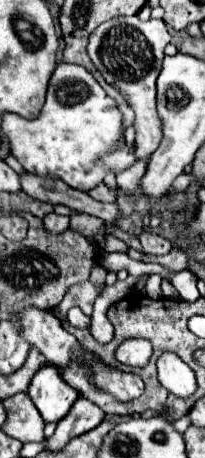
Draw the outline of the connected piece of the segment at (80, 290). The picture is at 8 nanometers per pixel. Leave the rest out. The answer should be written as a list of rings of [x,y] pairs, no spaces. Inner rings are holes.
[[[82,282],[82,284],[76,284],[74,288],[70,288],[70,290],[66,292],[64,300],[58,304],[58,308],[54,308],[52,312],[64,322],[68,310],[78,304],[78,306],[90,316],[90,314],[92,314],[94,300],[96,300],[96,286],[94,286],[92,282]]]

